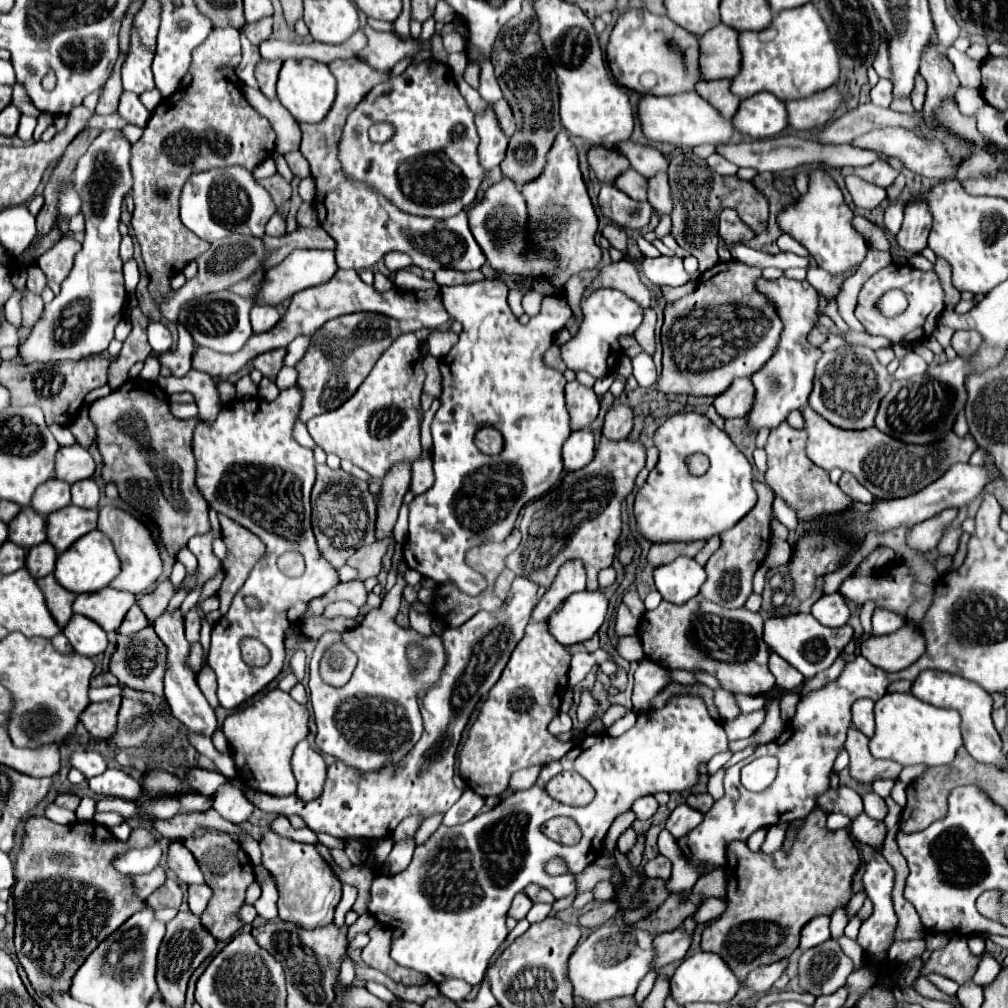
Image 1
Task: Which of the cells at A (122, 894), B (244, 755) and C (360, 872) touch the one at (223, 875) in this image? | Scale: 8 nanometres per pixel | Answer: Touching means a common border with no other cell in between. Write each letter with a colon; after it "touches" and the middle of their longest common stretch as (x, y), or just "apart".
A: apart
B: apart
C: apart

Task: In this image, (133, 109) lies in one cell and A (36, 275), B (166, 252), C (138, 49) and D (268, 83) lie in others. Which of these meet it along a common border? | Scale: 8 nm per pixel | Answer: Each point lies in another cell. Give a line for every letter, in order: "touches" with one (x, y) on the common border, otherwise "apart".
A: apart
B: touches (148, 119)
C: touches (132, 91)
D: apart

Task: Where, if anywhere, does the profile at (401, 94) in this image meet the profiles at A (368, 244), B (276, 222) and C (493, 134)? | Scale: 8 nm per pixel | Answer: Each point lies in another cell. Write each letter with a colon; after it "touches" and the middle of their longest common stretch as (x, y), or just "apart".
A: touches (369, 183)
B: apart
C: touches (478, 145)

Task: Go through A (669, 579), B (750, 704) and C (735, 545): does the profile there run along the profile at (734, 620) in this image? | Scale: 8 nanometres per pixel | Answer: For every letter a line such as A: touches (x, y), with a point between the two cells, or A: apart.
A: touches (679, 604)
B: touches (747, 694)
C: touches (718, 604)

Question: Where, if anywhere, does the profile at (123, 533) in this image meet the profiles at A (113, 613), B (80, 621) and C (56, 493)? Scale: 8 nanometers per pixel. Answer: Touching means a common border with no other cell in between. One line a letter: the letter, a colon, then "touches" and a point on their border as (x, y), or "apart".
A: touches (123, 590)
B: apart
C: apart

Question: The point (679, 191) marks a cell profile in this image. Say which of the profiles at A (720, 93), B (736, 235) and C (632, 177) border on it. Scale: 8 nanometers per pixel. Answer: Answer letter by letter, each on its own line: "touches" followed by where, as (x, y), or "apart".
A: apart
B: touches (739, 217)
C: apart

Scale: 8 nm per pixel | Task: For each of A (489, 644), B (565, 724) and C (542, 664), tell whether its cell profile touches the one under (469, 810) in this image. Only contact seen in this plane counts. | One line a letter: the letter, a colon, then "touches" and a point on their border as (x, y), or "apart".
A: touches (455, 801)
B: apart
C: touches (476, 792)

